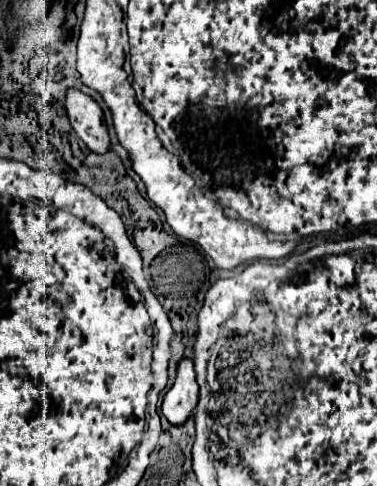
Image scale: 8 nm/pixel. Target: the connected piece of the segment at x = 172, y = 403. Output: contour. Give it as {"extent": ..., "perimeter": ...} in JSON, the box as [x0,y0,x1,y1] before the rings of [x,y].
{"extent":[162,359,198,425],"perimeter":[[[190,359],[180,361],[174,387],[166,393],[162,403],[162,413],[172,425],[184,425],[198,403],[198,383],[196,371]]]}

